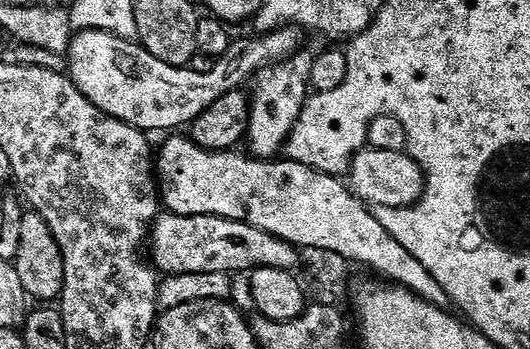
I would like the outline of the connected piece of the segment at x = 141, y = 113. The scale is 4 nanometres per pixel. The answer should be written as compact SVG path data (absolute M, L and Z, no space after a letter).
M287 26L285 28L275 28L273 30L263 31L262 36L250 36L247 40L238 40L238 38L231 39L228 50L222 57L217 61L218 64L215 68L210 68L207 72L197 72L194 66L187 66L184 68L177 68L172 66L168 62L160 62L160 58L156 58L152 53L143 48L141 43L135 42L133 40L125 40L123 37L118 37L114 33L105 32L104 29L84 29L82 31L75 31L71 38L70 49L68 51L68 75L73 80L76 87L78 87L81 92L91 100L97 108L100 109L104 114L108 114L112 118L116 118L120 122L125 124L130 124L133 128L140 128L143 132L147 134L153 134L153 132L162 132L165 128L172 128L168 130L178 130L178 128L183 124L183 126L189 125L193 122L196 117L200 114L204 114L204 110L208 110L208 106L212 106L212 102L216 102L216 98L223 96L225 92L234 92L243 87L242 83L253 81L254 77L257 75L261 68L266 68L270 64L278 64L282 61L288 59L290 56L294 56L302 47L302 36L304 37L303 29L296 28L293 26Z

